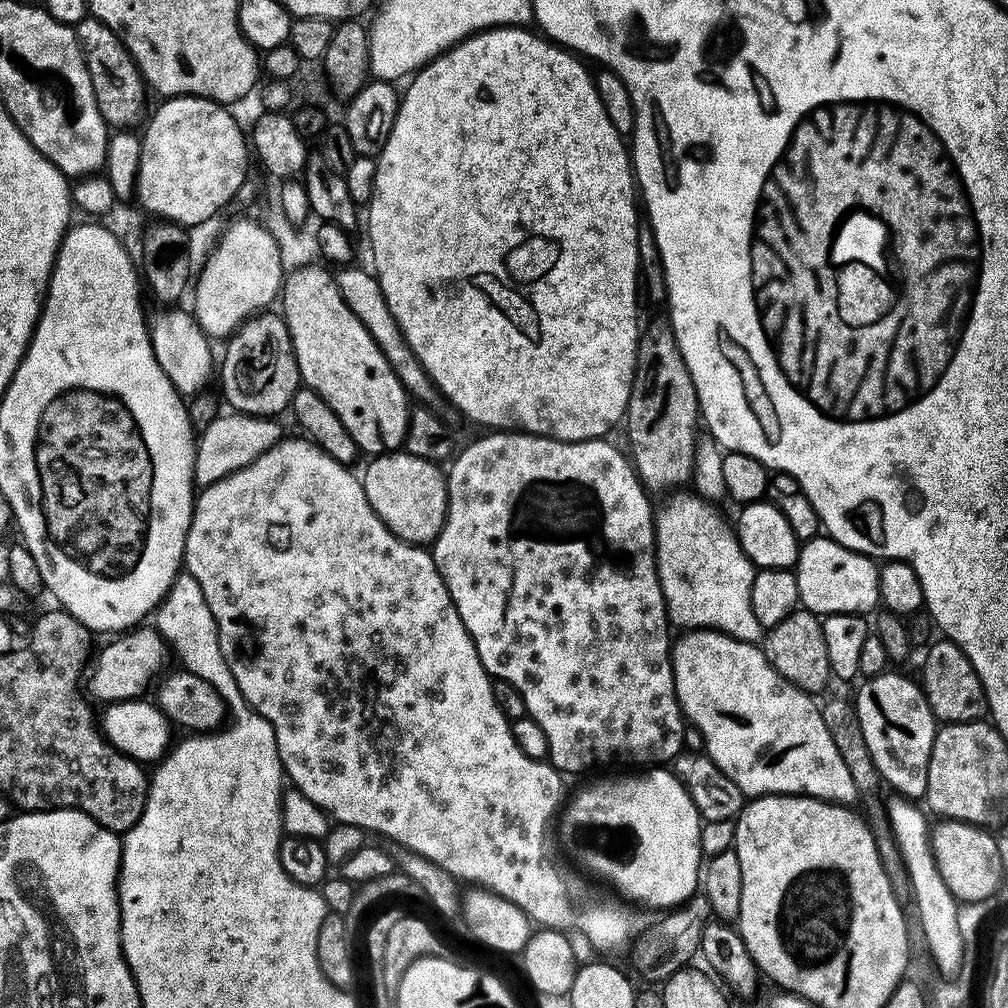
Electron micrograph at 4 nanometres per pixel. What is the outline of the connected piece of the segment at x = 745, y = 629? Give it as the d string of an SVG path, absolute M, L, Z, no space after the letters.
M676 490L667 497L664 505L654 512L656 529L656 573L662 586L664 604L668 608L668 618L680 630L710 628L724 632L735 640L745 640L756 644L761 639L762 629L754 610L750 606L750 586L754 586L757 567L742 550L740 539L733 525L720 517L715 503L703 500L688 490Z

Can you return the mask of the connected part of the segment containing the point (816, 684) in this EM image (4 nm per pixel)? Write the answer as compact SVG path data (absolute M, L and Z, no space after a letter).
M797 608L764 636L762 647L767 661L796 688L809 694L824 692L831 676L821 619L805 608Z

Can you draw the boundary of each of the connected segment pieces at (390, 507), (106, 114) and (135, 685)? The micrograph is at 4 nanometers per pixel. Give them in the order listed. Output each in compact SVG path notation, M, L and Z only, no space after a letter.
M403 450L373 456L367 462L362 483L374 514L382 518L399 540L417 546L431 545L442 530L448 513L448 482L441 465Z
M91 14L83 16L74 27L76 41L82 50L86 70L90 74L90 86L94 86L94 98L98 102L98 110L104 121L110 126L143 125L146 120L146 111L144 112L146 85L134 58L126 50L119 34Z
M137 627L135 630L129 630L109 639L112 641L97 656L95 653L90 664L90 671L86 676L86 688L88 684L89 692L87 695L93 701L104 700L105 705L110 705L117 700L134 700L143 697L147 693L144 691L147 690L148 683L150 688L153 681L169 667L167 666L168 656L170 660L168 643L160 637L155 627L144 627Z

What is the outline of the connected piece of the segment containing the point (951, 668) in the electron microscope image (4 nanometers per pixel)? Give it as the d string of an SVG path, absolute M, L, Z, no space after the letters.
M938 640L928 644L924 652L924 660L928 663L928 684L924 688L924 696L930 710L937 721L944 724L984 720L988 712L988 699L974 666L970 666L970 658L966 658L966 654L962 654L962 650L952 640Z

